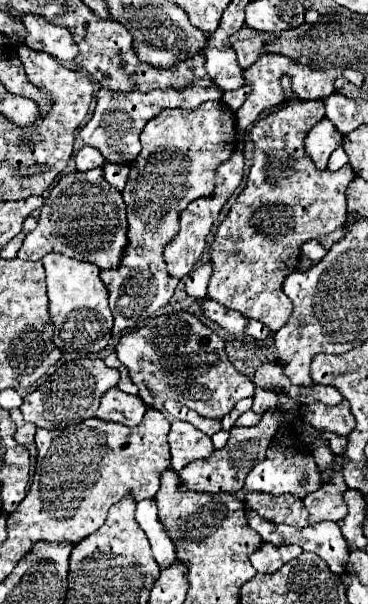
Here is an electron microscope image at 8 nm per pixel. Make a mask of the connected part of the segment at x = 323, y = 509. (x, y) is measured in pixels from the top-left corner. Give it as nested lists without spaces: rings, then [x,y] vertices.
[[[336,457],[334,479],[330,483],[324,483],[316,493],[304,499],[304,505],[310,513],[310,525],[322,523],[322,521],[340,521],[346,517],[348,507],[342,495],[348,487],[344,483],[340,467],[342,467],[342,457]]]

